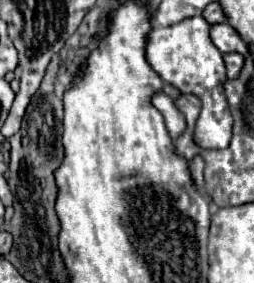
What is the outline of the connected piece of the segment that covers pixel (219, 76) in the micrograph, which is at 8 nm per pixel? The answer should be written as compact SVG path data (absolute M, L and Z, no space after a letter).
M189 17L169 27L155 27L147 35L145 53L149 65L165 83L175 85L181 93L193 93L201 99L203 107L193 131L195 145L201 149L225 149L231 139L233 119L223 95L223 83L227 79L223 55L209 39L209 23L203 17Z

